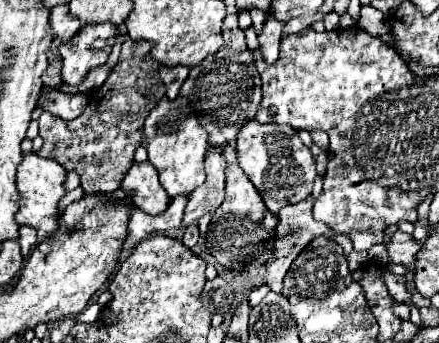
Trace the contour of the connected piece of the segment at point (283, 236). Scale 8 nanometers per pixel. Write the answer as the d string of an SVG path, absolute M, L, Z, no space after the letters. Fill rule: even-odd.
M309 194L309 198L305 198L303 202L299 204L293 204L293 206L285 206L279 210L279 224L277 224L277 236L273 240L275 244L275 262L267 264L267 276L265 276L265 284L273 290L273 292L281 292L283 290L283 278L291 266L291 262L297 258L297 254L301 254L301 250L315 238L315 236L321 236L327 232L327 226L323 222L317 222L311 214L311 208L313 208L313 202L315 198Z

